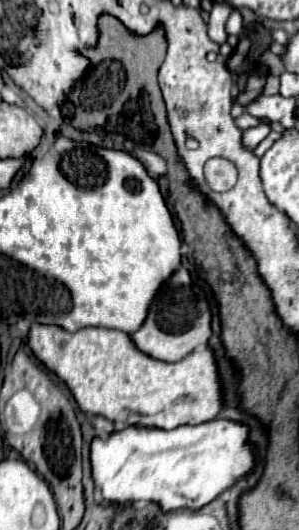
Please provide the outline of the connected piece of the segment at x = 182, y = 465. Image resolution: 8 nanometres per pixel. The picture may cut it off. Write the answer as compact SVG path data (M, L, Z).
M210 420L210 422L202 422L198 426L178 426L174 430L154 430L154 428L144 428L144 426L126 426L124 430L114 430L108 438L100 438L94 436L94 440L90 442L90 462L92 462L92 478L96 488L100 490L102 500L106 502L138 502L138 500L148 500L160 506L162 512L172 512L178 508L188 508L188 510L200 510L202 506L206 506L208 502L212 502L218 494L222 494L224 490L228 490L236 480L240 480L242 476L250 474L254 468L254 448L248 444L248 428L244 424L238 422L230 422L230 420Z

